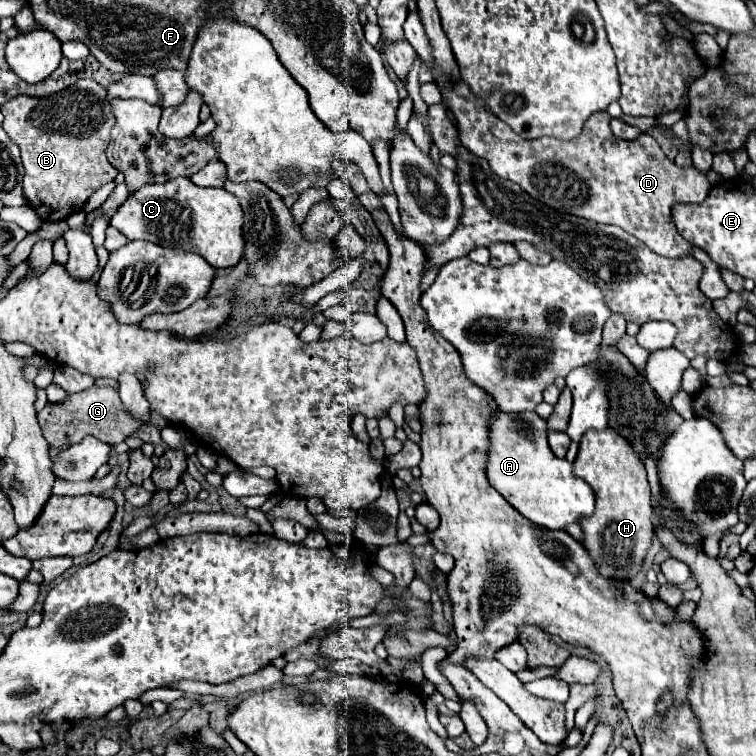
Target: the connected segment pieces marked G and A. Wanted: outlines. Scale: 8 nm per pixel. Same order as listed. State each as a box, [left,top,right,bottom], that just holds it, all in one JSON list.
[[39,387,139,449],[487,411,595,531]]

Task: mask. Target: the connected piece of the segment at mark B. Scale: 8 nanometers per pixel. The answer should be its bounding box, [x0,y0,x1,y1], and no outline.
[1,79,115,223]

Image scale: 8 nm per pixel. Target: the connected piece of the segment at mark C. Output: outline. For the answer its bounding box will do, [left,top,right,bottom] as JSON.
[111,177,243,267]

